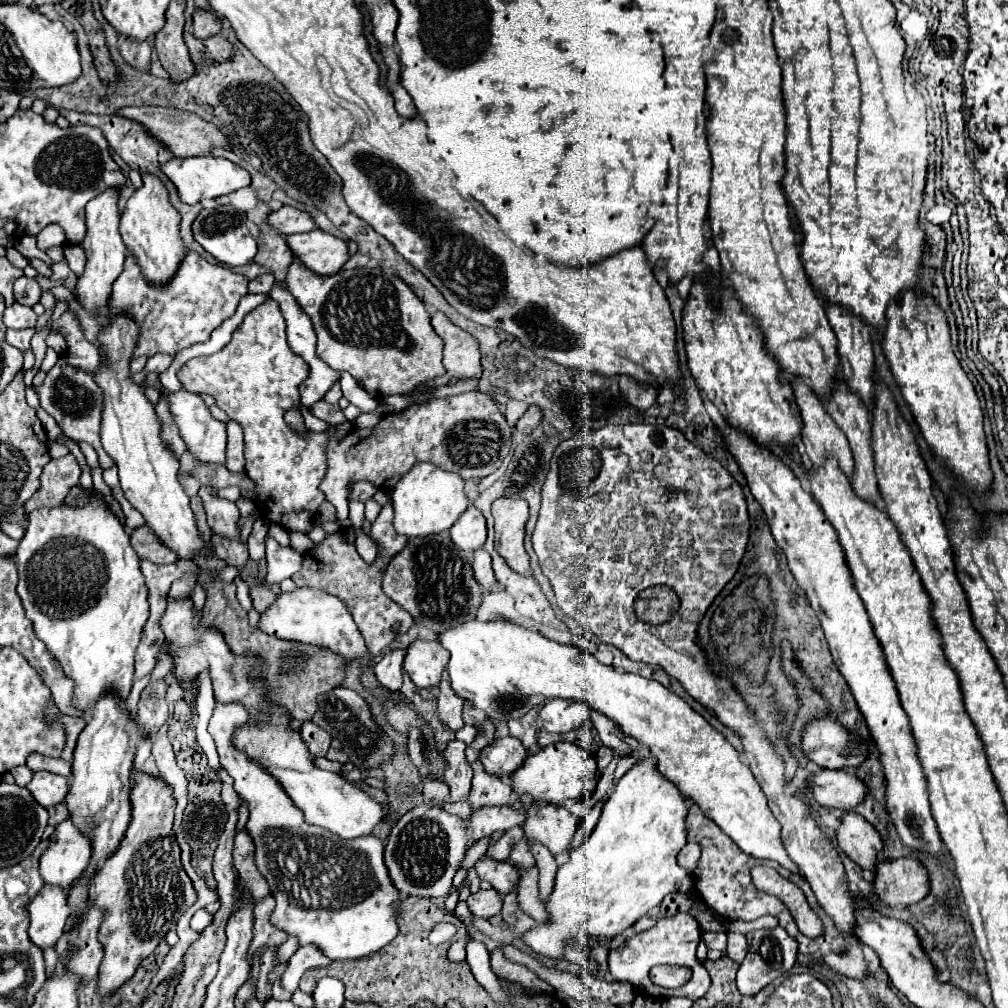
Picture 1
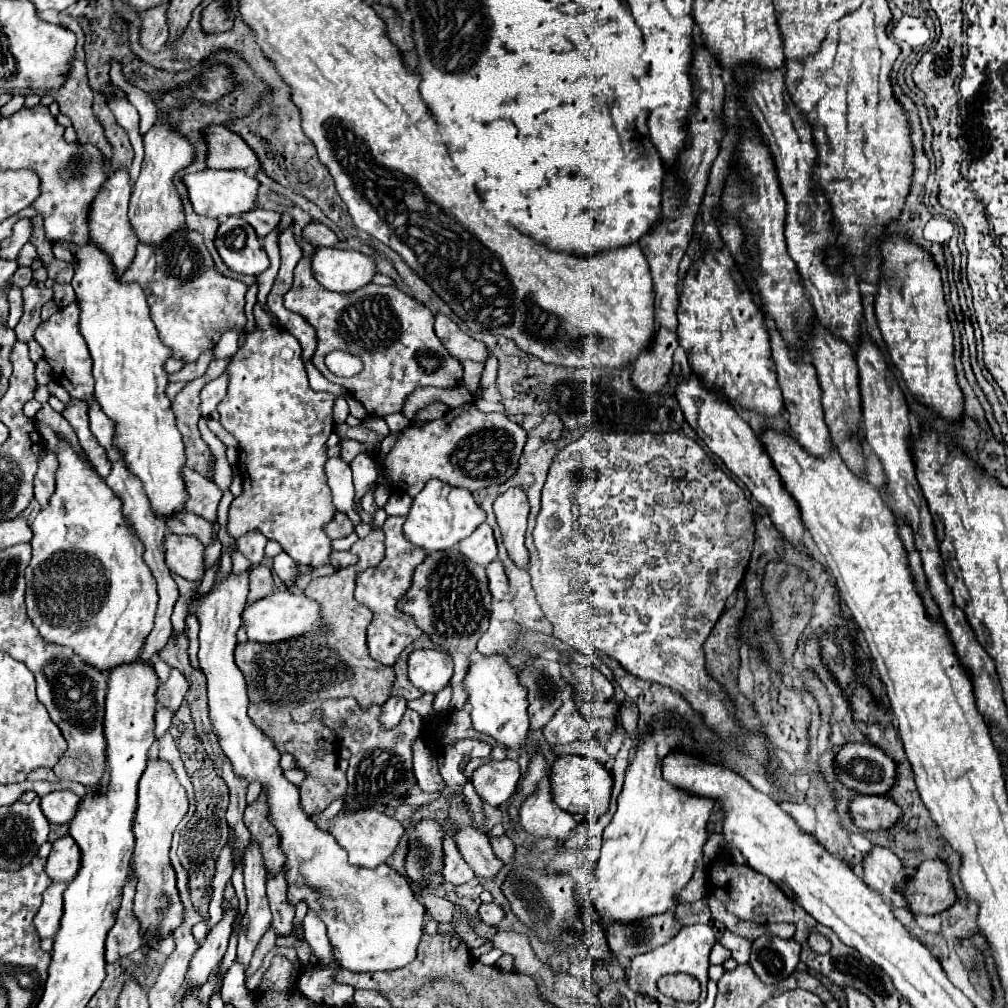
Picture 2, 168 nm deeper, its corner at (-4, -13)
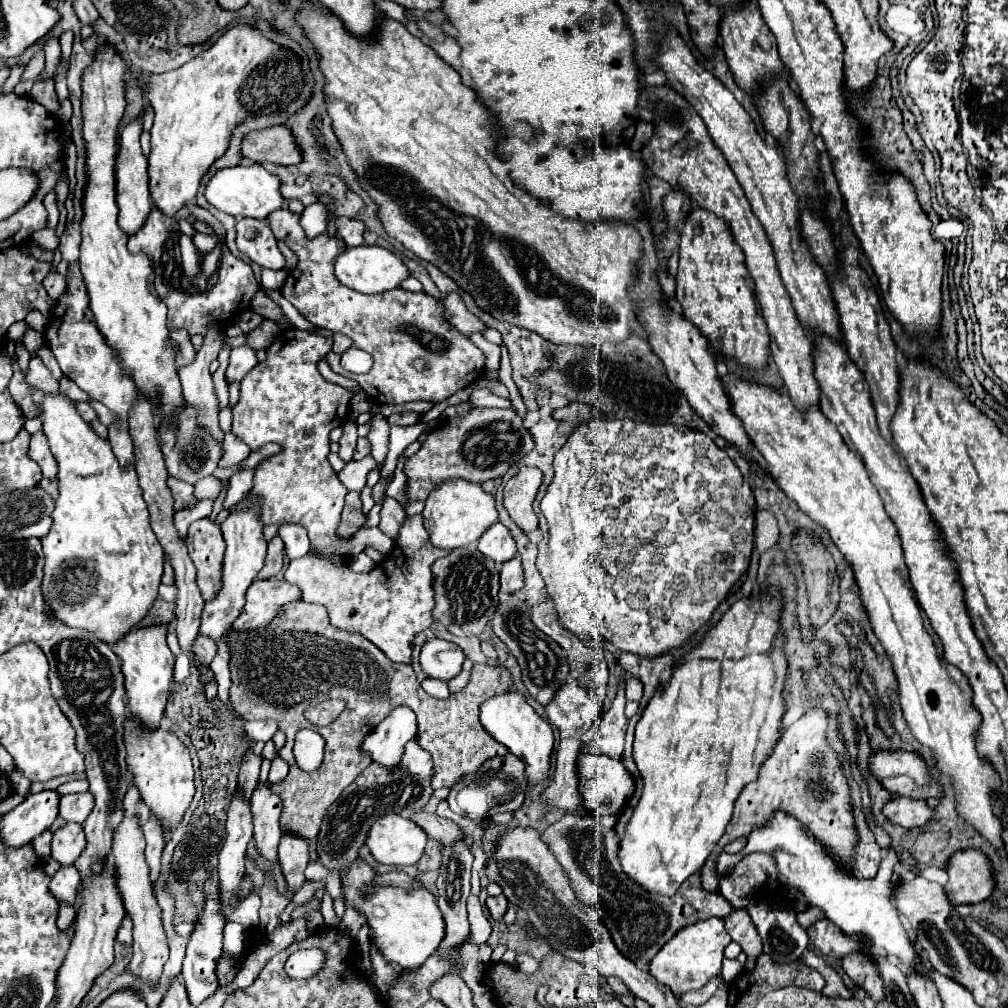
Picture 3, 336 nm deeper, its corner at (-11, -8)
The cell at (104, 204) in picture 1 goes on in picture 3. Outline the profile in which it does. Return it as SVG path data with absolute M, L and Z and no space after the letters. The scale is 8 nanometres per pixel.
M145 108L141 110L141 114L131 120L123 130L121 130L121 148L119 148L119 160L115 166L117 172L117 204L119 204L119 224L125 230L125 234L131 236L131 232L137 232L143 226L143 220L147 220L147 210L151 208L151 194L149 194L149 176L147 176L147 158L141 152L141 144L139 144L139 136L143 132L143 114Z

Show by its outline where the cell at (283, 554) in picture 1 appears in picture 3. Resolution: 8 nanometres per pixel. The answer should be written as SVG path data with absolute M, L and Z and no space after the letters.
M283 524L279 528L279 536L285 542L285 552L287 552L289 560L305 556L311 548L309 538L307 538L307 530L301 524Z

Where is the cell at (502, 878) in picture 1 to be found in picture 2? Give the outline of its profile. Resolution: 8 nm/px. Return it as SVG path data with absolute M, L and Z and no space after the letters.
M466 827L456 835L458 849L464 861L472 867L476 877L494 879L502 869L502 863L496 859L490 841L486 835L480 835L474 827Z

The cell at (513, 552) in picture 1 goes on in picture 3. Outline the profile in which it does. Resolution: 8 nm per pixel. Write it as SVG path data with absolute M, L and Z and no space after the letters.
M521 466L519 472L505 484L503 504L511 516L511 520L523 530L531 532L537 528L537 516L533 512L533 500L543 482L543 474L539 468Z

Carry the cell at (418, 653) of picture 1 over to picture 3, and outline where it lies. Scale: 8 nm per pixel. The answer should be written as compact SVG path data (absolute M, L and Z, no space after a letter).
M433 638L427 640L421 648L421 666L429 678L439 678L447 682L461 672L463 662L465 654L455 642Z

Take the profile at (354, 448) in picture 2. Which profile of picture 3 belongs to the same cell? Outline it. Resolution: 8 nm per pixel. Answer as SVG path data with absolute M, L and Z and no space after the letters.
M347 422L343 426L343 436L339 440L339 456L343 462L349 462L353 458L355 452L355 444L357 444L357 424L355 422Z

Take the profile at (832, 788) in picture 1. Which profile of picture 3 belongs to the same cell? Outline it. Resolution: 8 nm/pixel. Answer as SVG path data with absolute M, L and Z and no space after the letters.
M895 796L891 802L885 804L883 814L903 828L925 828L933 822L935 810L925 800L913 800L913 798L899 798Z

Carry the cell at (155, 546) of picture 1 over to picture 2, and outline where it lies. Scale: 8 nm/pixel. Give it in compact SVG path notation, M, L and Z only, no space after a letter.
M170 533L164 539L164 549L166 549L166 565L172 573L190 581L202 579L204 547L200 547L200 541L196 541L196 537L176 537Z

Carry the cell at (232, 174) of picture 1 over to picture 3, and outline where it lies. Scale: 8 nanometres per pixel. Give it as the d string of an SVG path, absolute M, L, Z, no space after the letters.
M251 162L251 164L237 164L237 166L231 166L231 168L223 168L219 170L209 182L207 182L207 188L205 188L205 196L207 200L219 208L221 212L225 214L231 214L235 218L257 218L257 220L265 220L271 212L283 208L285 204L285 198L281 196L279 192L279 186L281 186L281 180L279 176L273 176L269 174L261 164L257 162Z

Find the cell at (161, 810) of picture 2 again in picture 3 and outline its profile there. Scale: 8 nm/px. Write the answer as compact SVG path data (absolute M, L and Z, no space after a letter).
M135 718L125 720L125 746L127 766L141 792L141 798L151 808L151 812L163 822L165 828L177 826L195 794L193 766L187 746L173 732L163 728L155 728L149 732Z

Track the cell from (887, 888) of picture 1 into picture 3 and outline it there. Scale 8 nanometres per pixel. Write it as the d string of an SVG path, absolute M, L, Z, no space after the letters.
M961 850L951 856L947 874L947 896L957 904L979 904L987 900L995 888L993 868L983 850Z

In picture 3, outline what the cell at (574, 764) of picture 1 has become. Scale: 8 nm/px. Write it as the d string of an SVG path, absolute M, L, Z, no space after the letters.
M581 754L577 760L579 768L579 794L585 800L585 808L595 814L619 814L625 802L635 792L635 782L621 760L597 754Z

